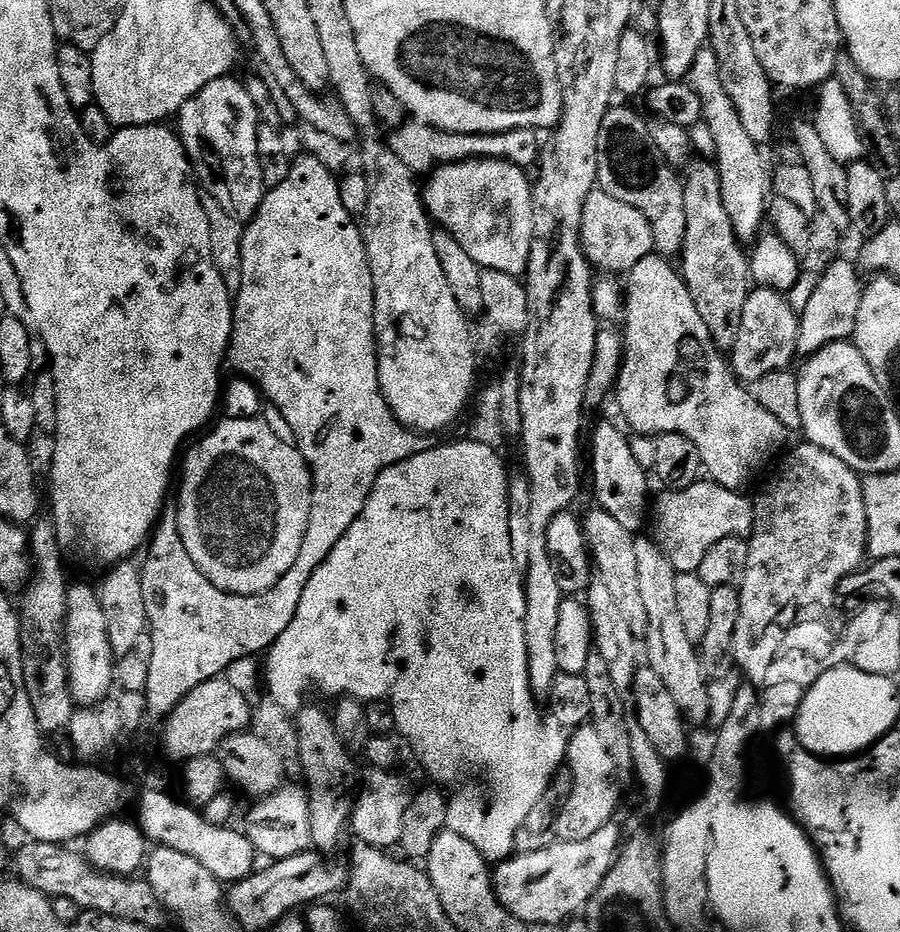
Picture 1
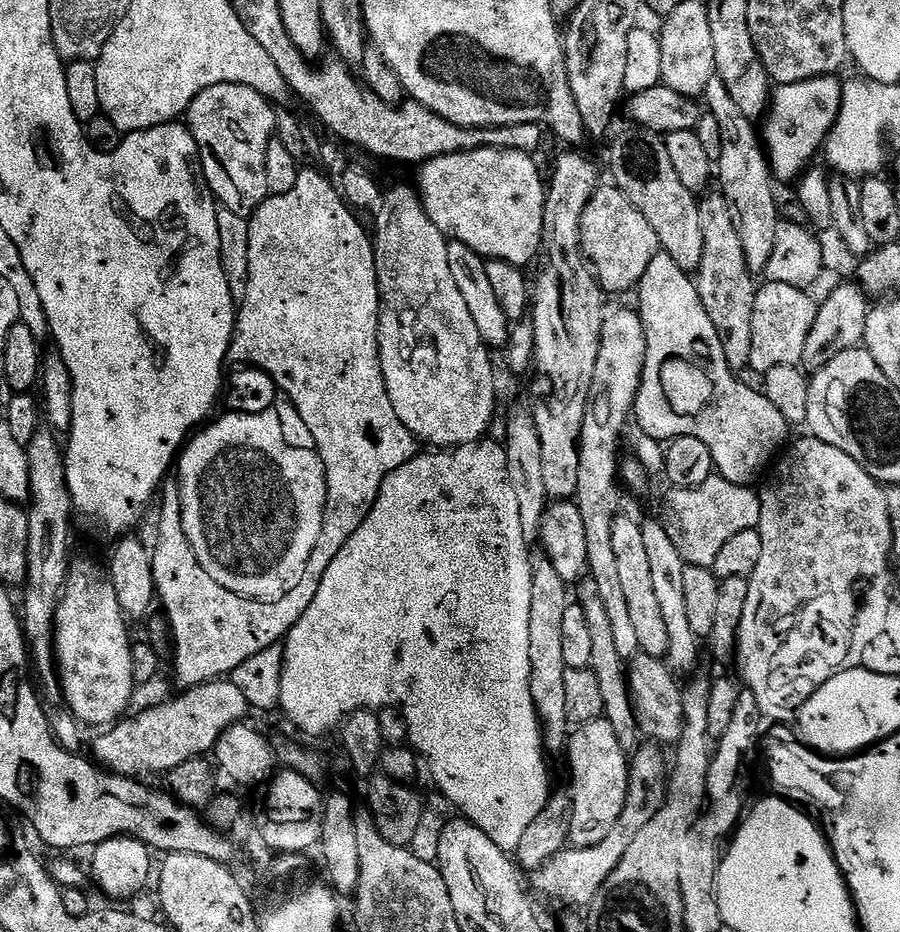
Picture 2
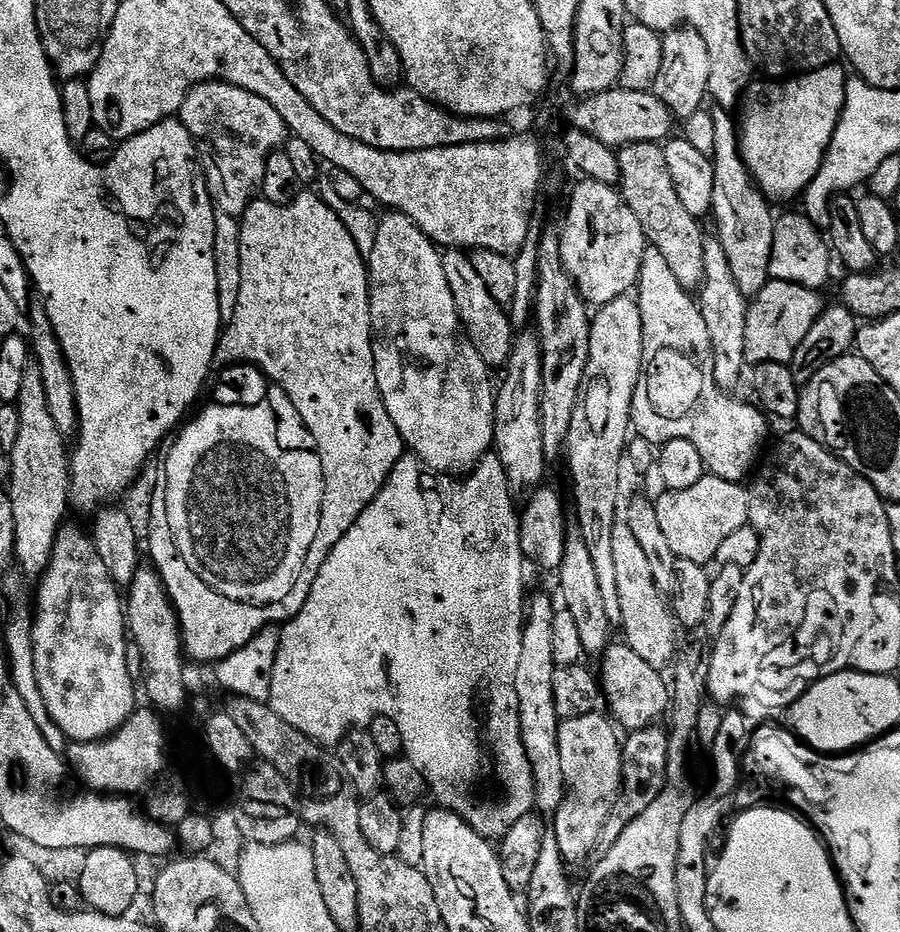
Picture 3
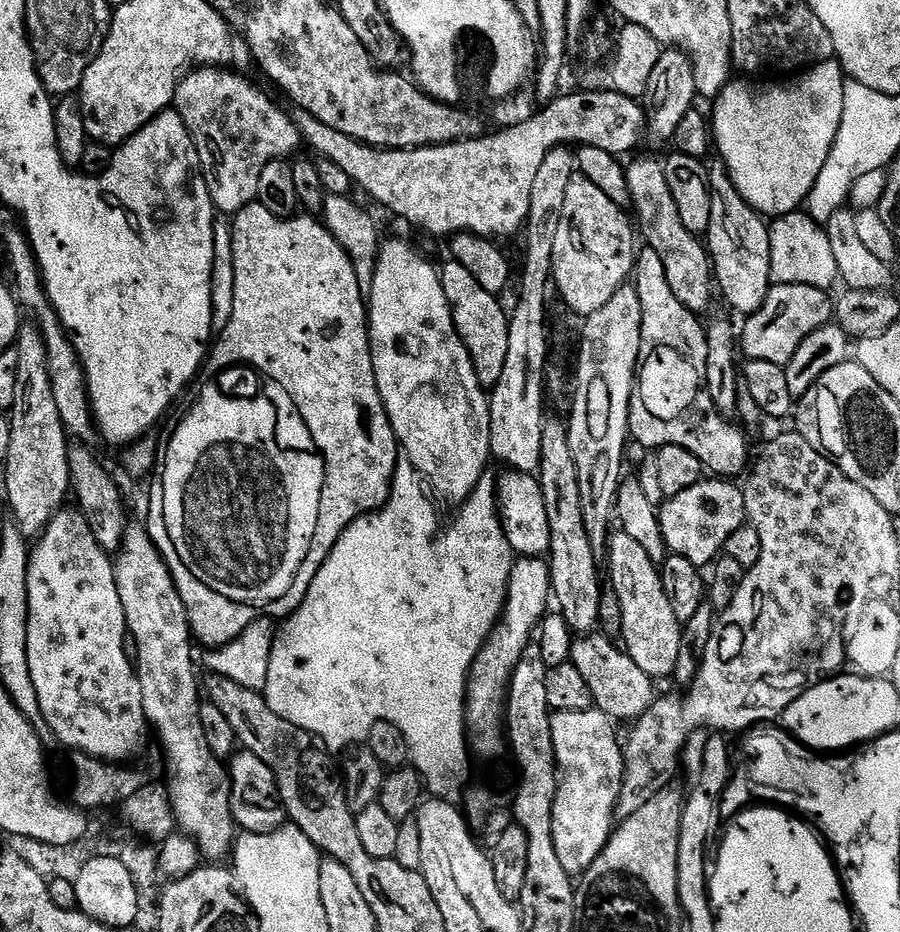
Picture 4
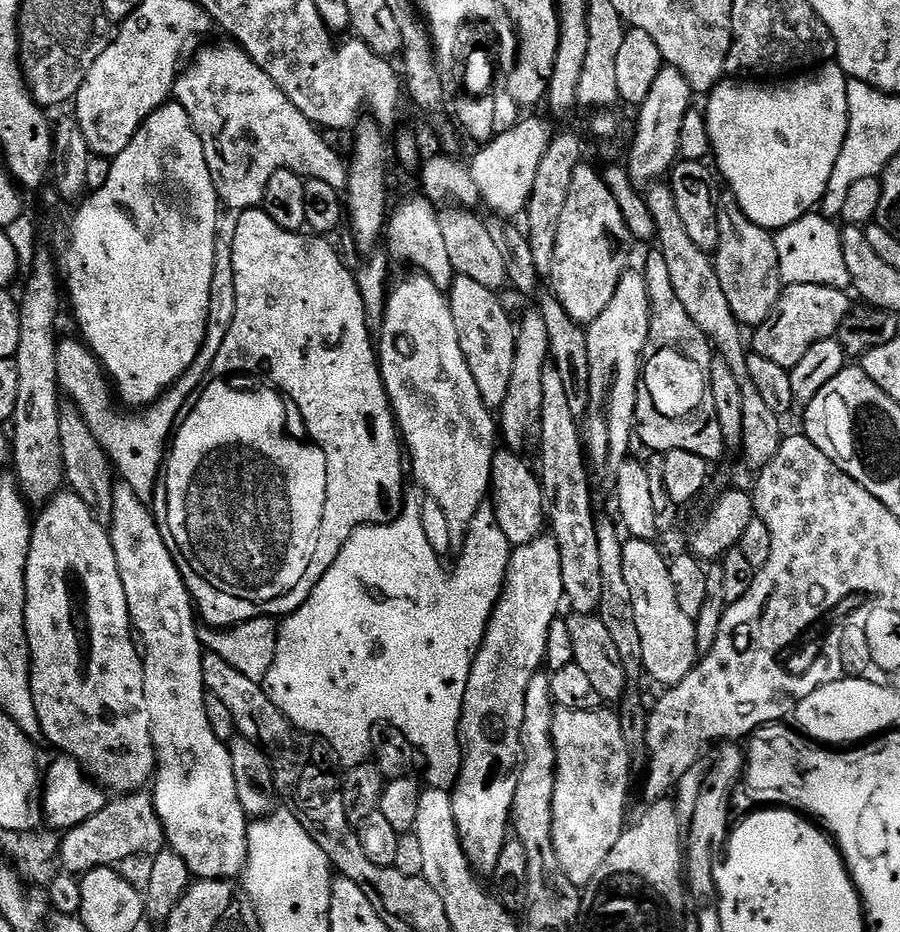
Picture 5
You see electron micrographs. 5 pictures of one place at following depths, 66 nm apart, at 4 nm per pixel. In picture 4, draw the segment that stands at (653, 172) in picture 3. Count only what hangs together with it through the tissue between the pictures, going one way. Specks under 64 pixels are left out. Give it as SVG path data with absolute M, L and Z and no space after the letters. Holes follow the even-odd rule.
M636 160L626 169L632 206L636 210L635 219L643 239L644 236L648 239L645 240L647 247L658 250L658 258L662 258L662 266L666 266L666 282L670 282L670 290L674 290L676 297L691 312L703 314L712 304L712 290L714 294L714 269L710 253L701 241L700 244L696 241L699 240L697 233L686 230L682 224L678 202L674 202L670 182L666 182L664 164L656 160Z

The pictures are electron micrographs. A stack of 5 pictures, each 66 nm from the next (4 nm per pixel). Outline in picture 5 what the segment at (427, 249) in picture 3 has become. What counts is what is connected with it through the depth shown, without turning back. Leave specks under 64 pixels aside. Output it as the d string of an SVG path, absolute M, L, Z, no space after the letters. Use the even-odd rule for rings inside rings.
M411 274L405 280L400 280L391 285L385 302L385 318L382 332L378 337L378 363L380 376L384 380L384 388L388 392L388 401L392 404L392 415L396 418L398 431L406 445L406 456L410 461L410 476L417 480L428 491L428 496L440 507L444 520L448 523L448 532L456 539L463 541L466 529L471 521L482 511L486 504L492 484L492 459L498 451L498 420L493 409L487 408L482 402L482 394L478 394L478 382L474 382L474 374L470 374L470 366L466 362L466 354L462 354L462 342L458 338L458 324L454 322L452 307L448 305L445 289L434 286L430 278L423 274Z

